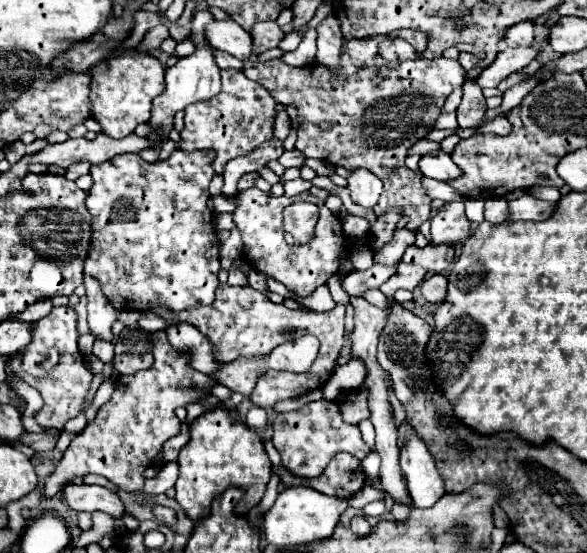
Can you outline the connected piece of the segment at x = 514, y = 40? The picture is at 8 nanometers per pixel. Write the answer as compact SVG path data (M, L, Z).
M518 22L514 26L508 26L506 34L504 34L504 42L506 46L514 48L514 46L528 46L534 40L534 24L532 22Z

